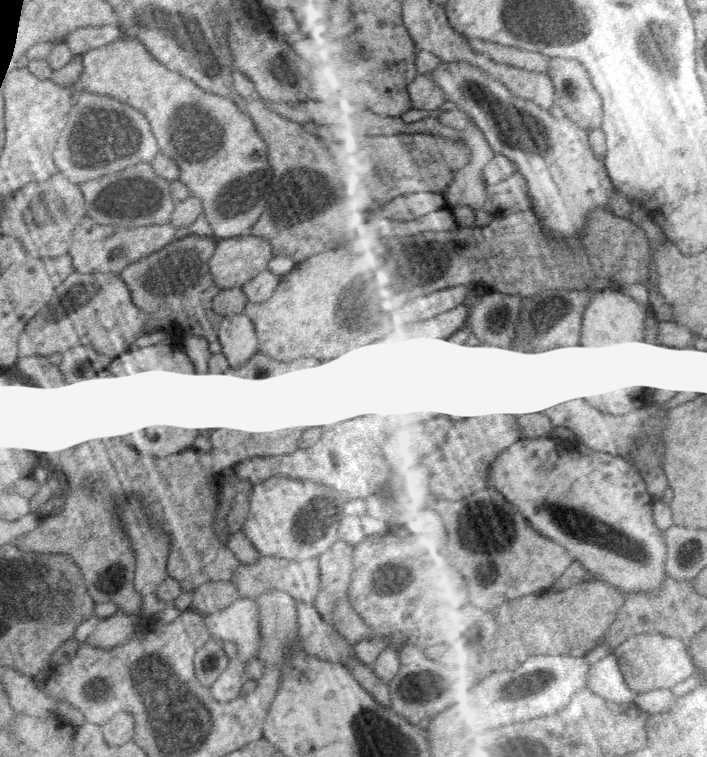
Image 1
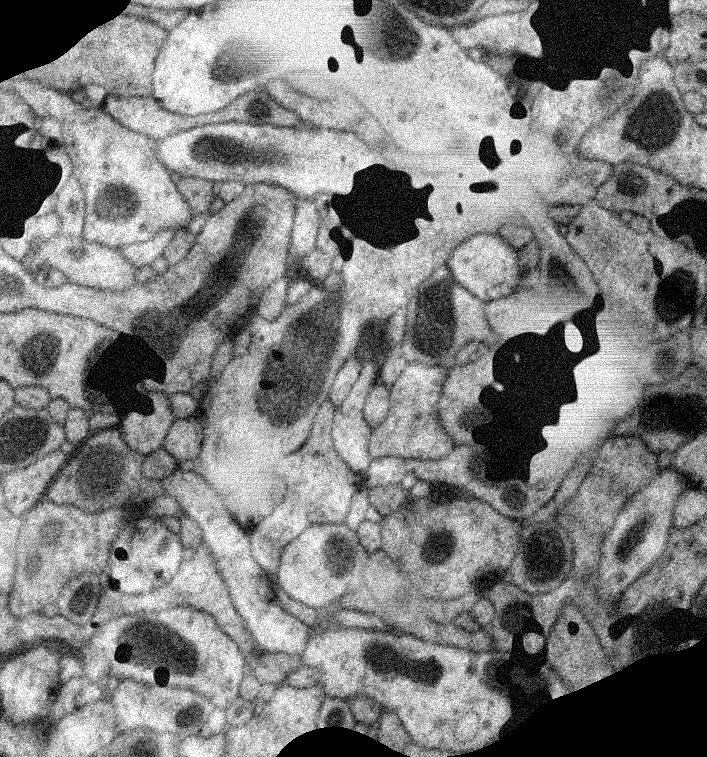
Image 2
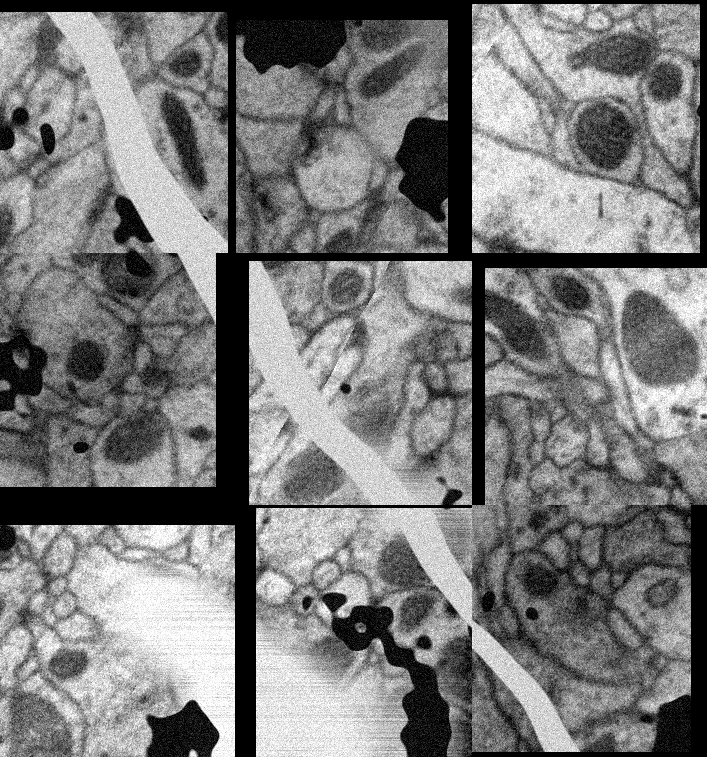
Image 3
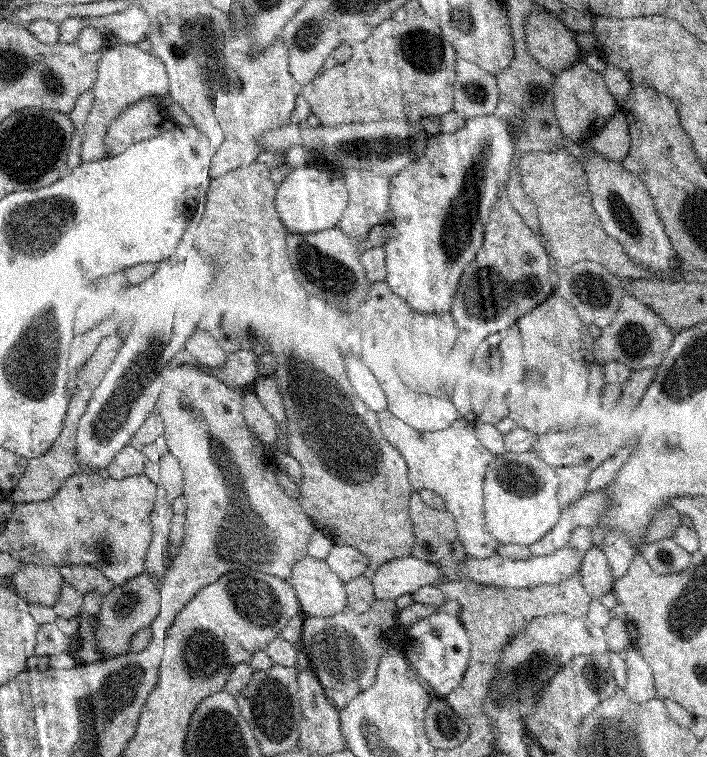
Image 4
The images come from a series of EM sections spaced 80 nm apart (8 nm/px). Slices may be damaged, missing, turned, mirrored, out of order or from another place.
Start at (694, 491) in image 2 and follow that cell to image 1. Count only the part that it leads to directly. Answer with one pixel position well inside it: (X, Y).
(604, 679)

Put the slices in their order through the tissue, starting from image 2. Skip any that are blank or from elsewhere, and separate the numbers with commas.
2, 4, 1, 3

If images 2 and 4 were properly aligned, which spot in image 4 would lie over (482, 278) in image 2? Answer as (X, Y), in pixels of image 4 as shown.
(316, 216)

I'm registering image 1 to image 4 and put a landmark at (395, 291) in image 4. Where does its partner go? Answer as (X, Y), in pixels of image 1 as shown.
(506, 444)

